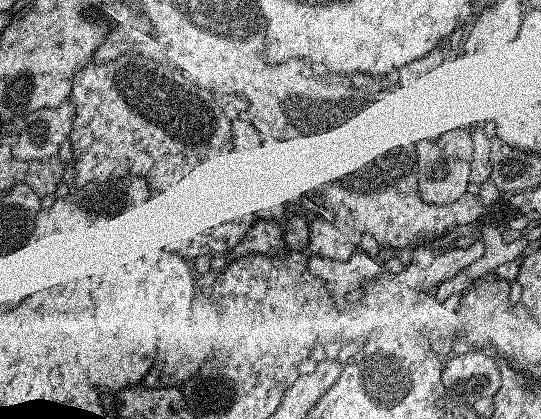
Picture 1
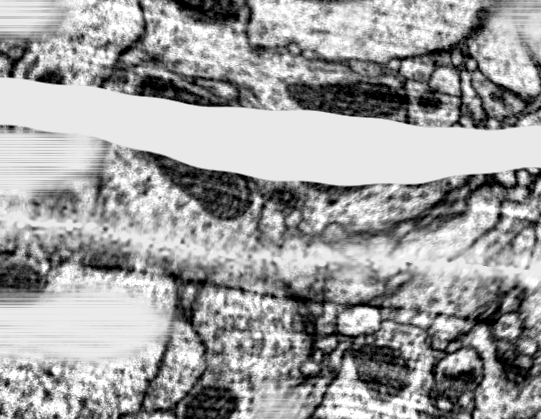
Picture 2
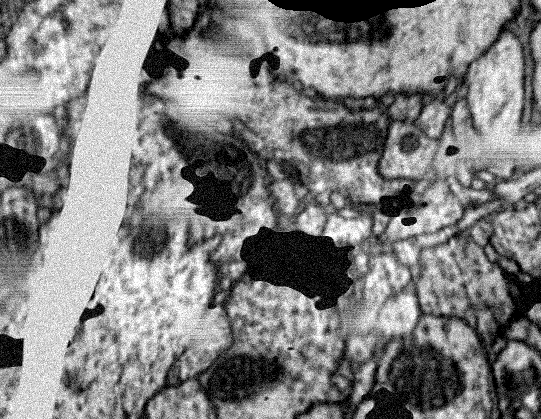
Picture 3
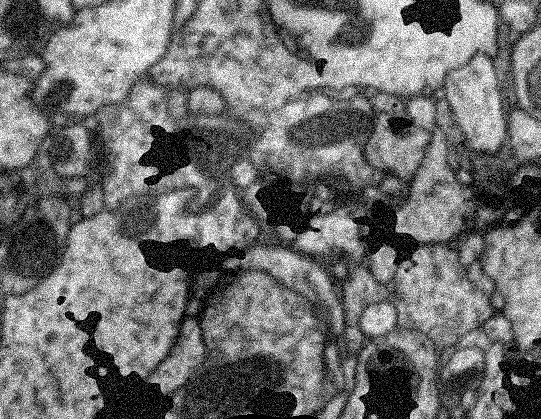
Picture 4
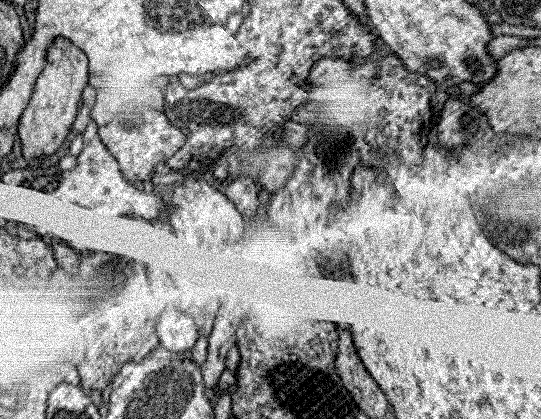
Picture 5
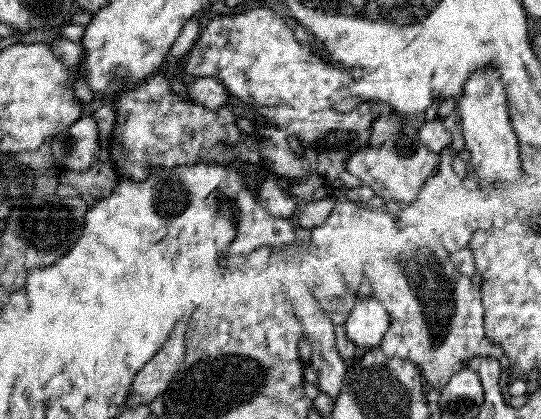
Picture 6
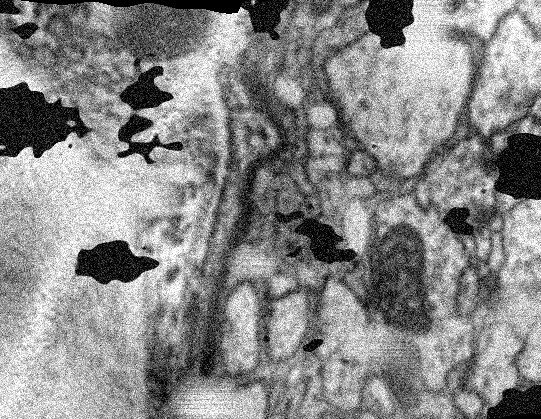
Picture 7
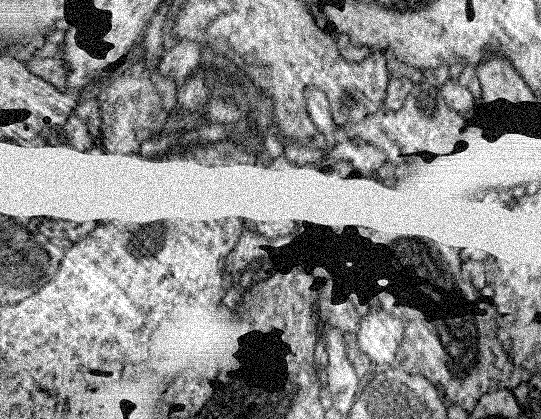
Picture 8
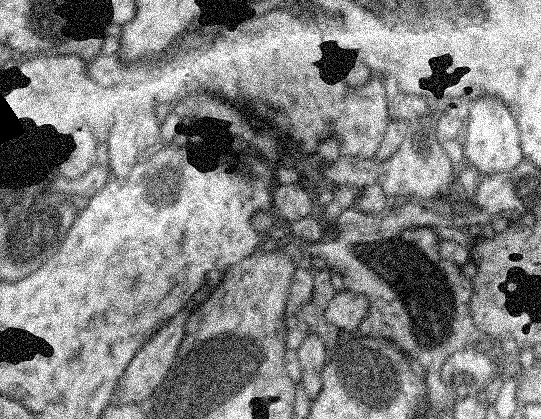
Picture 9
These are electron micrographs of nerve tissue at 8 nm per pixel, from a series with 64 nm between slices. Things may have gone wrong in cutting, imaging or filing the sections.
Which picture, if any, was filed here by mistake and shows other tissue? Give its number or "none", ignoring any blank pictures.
7

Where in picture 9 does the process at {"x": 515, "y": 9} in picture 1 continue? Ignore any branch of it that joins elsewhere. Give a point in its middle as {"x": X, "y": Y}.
{"x": 490, "y": 143}

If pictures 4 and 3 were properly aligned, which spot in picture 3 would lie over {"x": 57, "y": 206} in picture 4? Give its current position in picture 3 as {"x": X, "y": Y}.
{"x": 28, "y": 198}

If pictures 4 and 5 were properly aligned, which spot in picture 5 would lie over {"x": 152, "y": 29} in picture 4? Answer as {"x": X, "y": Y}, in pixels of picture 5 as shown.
{"x": 386, "y": 4}

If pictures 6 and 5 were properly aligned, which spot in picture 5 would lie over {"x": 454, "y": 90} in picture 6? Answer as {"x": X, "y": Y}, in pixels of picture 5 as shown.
{"x": 91, "y": 70}

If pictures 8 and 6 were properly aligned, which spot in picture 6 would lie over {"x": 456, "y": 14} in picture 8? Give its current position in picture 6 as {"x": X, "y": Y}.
{"x": 451, "y": 48}

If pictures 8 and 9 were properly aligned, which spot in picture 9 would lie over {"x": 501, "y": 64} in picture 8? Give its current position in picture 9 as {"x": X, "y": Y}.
{"x": 494, "y": 90}

